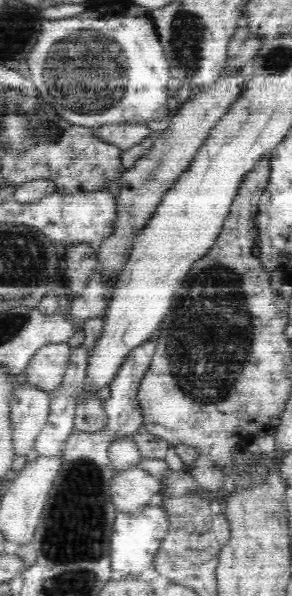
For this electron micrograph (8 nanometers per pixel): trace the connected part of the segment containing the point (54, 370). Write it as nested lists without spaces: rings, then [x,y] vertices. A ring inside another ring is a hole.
[[[67,342],[45,344],[35,353],[34,359],[29,361],[23,380],[52,395],[61,387],[72,351]]]

